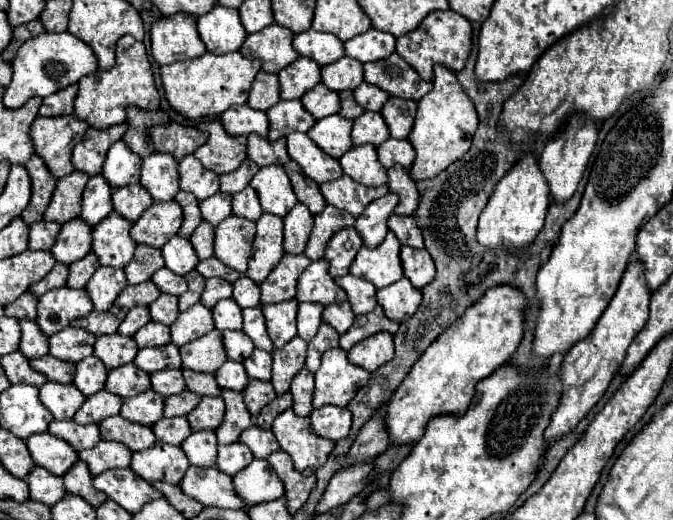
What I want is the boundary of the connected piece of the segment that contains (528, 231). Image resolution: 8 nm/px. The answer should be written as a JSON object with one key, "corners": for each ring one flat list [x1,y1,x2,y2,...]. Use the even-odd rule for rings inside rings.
{"corners":[[526,154,496,186,486,208,480,214,476,240,484,248,526,248,534,242,544,226,544,216,550,206,548,184,538,168,538,160]]}

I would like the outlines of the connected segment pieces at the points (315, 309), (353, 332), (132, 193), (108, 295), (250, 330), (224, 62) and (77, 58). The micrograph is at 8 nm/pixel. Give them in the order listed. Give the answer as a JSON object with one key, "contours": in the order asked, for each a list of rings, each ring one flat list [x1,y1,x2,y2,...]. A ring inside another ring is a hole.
{"contours":[[[302,302,298,306,298,336,302,340,310,342,316,336,316,330,322,322,322,310,324,306,310,304,310,302]],[[376,306,372,312,368,314,362,314,362,316,356,316,354,318,354,324,352,328,340,336,340,346,344,350,350,350,354,344,358,344,360,340,376,334,376,332,390,332,390,334,396,334,398,330,398,324,388,320,382,312,380,306]],[[140,184,116,188,112,194,114,212,118,212,122,218,130,222,138,220,142,212,150,208,150,204,152,204,152,198,148,196,148,192,144,192,144,188,140,188]],[[100,266,86,284,86,292,96,312,106,312,124,288,126,288,124,270,104,268,104,266]],[[244,308,244,310,242,310,242,316,244,316,244,328,242,328,242,330,252,338,254,346,272,352,274,346,272,346,272,342,270,342,270,338,268,338,266,326,264,326,262,308]],[[206,52,204,56,200,56,196,60,184,60,184,62,162,66,160,78,162,78,166,100,168,100,170,108,174,108,184,118,194,120,194,118,202,118,202,116,218,118,230,106,246,104,248,90,252,86,254,76,258,74,258,70,260,70,260,62,248,60,240,52,222,54,222,56]],[[64,32,64,34,40,34,36,38,26,40,14,60,12,60,12,82,6,86,4,92,4,106,6,108,20,108,34,96,48,96,58,92,70,84,76,84,82,76,92,74,98,70,98,60,88,44,80,38]]]}

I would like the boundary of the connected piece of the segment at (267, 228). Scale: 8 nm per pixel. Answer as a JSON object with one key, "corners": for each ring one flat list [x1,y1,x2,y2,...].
{"corners":[[264,212,256,222,256,238,252,244,252,258,248,262,246,276,260,284,282,256,282,218]]}

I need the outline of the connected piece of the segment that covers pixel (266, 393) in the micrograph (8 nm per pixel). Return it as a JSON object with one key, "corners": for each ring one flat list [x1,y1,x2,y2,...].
{"corners":[[250,380,242,394,244,394,246,406,248,406,252,416,256,416,266,404,270,404,276,398,272,384,270,382,262,382,262,380]]}

